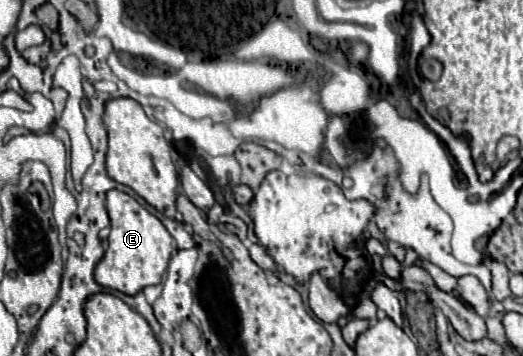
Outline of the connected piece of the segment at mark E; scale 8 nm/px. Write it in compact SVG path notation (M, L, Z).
M112 189L106 195L106 209L112 223L108 237L108 249L94 271L96 283L106 289L114 289L126 295L136 295L148 285L162 283L162 277L168 269L168 261L174 253L174 239L164 229L164 225L148 213L134 197L128 193Z

